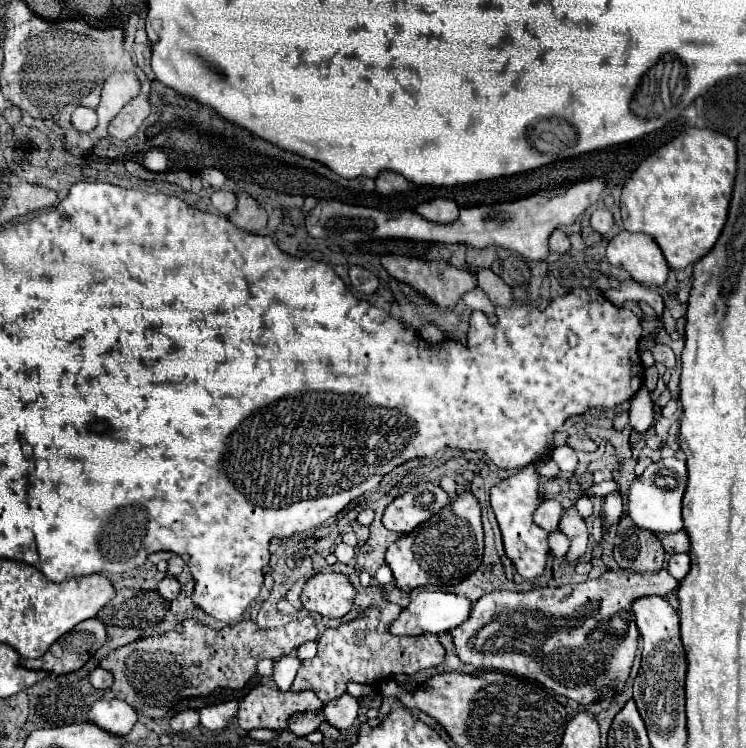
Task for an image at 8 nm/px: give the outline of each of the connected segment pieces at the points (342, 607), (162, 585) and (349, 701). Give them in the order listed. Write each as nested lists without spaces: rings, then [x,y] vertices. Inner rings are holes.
[[[316,573],[302,589],[302,605],[310,613],[322,617],[340,619],[352,609],[354,587],[346,575],[340,573]]]
[[[164,577],[158,583],[158,593],[166,599],[166,601],[174,601],[180,593],[180,583],[176,581],[176,577]]]
[[[344,693],[342,697],[326,703],[322,707],[322,713],[324,713],[326,723],[330,723],[332,727],[336,727],[340,731],[346,731],[352,727],[354,719],[358,715],[358,701],[352,695]]]

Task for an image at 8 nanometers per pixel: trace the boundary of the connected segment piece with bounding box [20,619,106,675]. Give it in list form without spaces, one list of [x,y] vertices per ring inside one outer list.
[[[86,619],[70,633],[60,637],[40,659],[22,659],[22,667],[34,671],[46,671],[52,675],[72,673],[84,667],[84,663],[106,641],[106,629],[98,619]]]

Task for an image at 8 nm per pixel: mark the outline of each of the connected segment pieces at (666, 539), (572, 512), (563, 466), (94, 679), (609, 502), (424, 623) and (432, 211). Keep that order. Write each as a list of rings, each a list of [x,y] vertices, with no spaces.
[[[680,529],[676,533],[668,533],[668,535],[660,533],[658,539],[662,541],[666,553],[670,553],[670,555],[672,553],[688,553],[690,551],[690,539],[688,539],[688,533],[684,529]]]
[[[574,505],[566,507],[562,519],[560,519],[560,531],[566,533],[572,541],[572,547],[568,551],[568,559],[580,559],[586,551],[586,543],[588,543],[588,531],[586,531],[586,521],[580,517],[578,509]]]
[[[562,445],[562,447],[556,447],[554,449],[552,459],[559,466],[561,472],[575,472],[578,467],[578,458],[570,447]]]
[[[98,667],[98,669],[94,669],[92,673],[90,673],[90,683],[92,683],[92,687],[96,687],[96,689],[108,689],[110,685],[112,685],[112,673],[110,671],[106,671],[106,669],[102,669],[102,667]]]
[[[612,493],[612,495],[606,495],[604,499],[604,525],[612,525],[612,523],[618,523],[620,521],[620,515],[624,513],[624,505],[622,505],[622,497]]]
[[[420,591],[390,625],[392,637],[444,633],[466,621],[472,603],[466,597],[442,591]]]
[[[446,197],[430,199],[430,201],[422,203],[422,205],[418,205],[416,211],[424,219],[434,221],[434,223],[450,223],[450,221],[458,219],[458,205],[452,199],[446,199]]]

